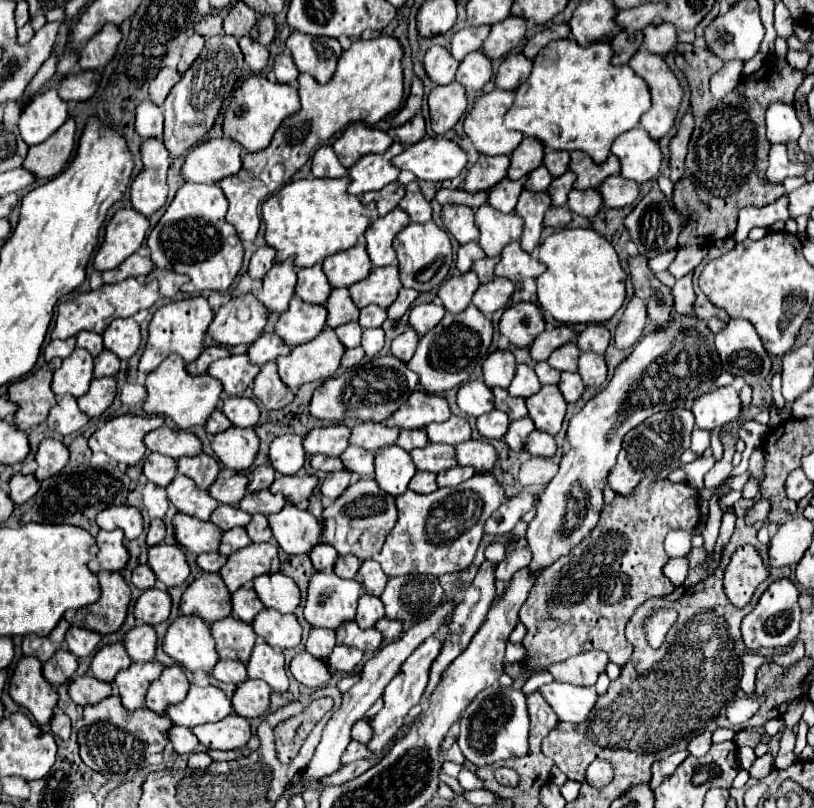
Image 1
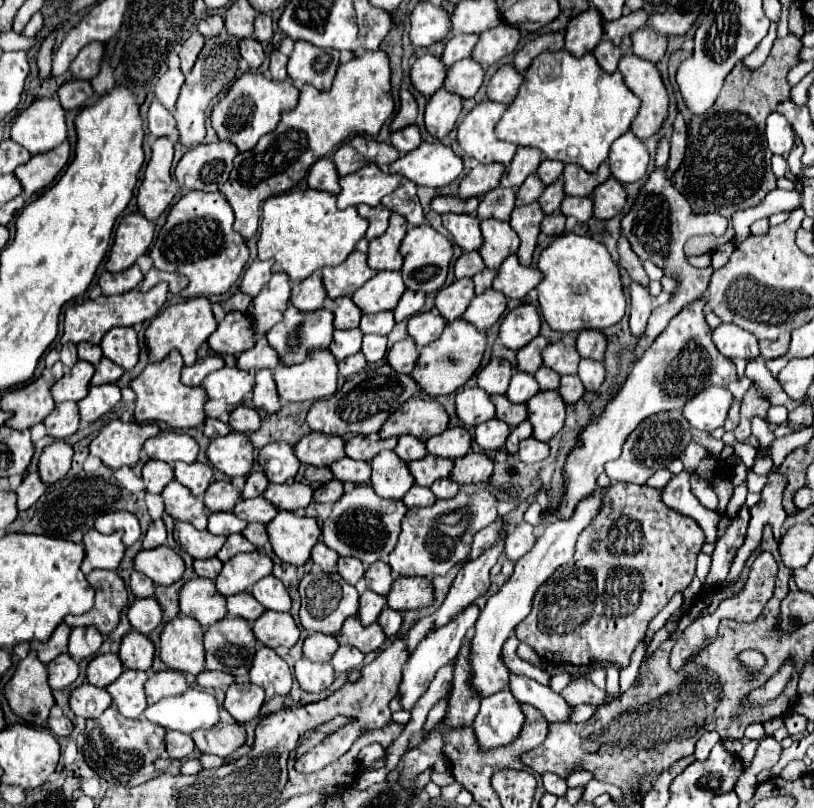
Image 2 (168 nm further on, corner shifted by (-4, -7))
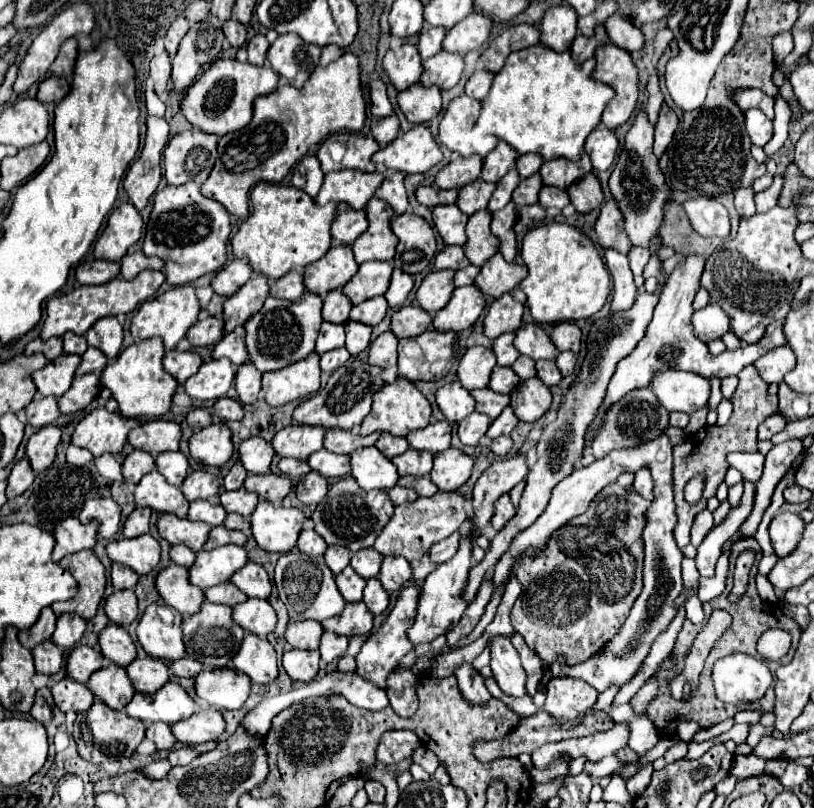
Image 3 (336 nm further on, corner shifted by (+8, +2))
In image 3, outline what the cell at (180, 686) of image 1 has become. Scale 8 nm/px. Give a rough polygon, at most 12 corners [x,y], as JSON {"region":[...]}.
{"region":[[134,659],[126,671],[140,693],[170,681],[166,663]]}

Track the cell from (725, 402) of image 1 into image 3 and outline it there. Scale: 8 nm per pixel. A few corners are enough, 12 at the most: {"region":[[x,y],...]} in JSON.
{"region":[[656,373],[652,389],[668,411],[688,415],[710,399],[706,377]]}

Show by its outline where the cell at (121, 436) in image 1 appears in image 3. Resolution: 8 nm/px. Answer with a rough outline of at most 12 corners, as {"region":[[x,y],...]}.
{"region":[[98,407],[76,425],[72,445],[94,457],[120,453],[138,419]]}

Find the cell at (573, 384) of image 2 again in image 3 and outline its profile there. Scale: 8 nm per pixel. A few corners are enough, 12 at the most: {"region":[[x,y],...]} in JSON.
{"region":[[536,361],[538,377],[548,387],[560,385],[554,361]]}

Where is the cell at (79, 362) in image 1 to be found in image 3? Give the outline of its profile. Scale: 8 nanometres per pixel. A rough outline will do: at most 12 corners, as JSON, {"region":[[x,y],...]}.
{"region":[[80,355],[48,361],[34,373],[38,393],[64,395],[72,385]]}

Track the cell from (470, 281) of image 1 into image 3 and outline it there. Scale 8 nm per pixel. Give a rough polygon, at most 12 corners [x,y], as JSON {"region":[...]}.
{"region":[[452,269],[424,277],[416,299],[434,315],[454,289]]}

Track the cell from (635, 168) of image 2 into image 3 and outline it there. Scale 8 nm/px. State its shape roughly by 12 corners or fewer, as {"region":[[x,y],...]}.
{"region":[[606,127],[594,129],[584,149],[596,171],[616,159],[618,137]]}

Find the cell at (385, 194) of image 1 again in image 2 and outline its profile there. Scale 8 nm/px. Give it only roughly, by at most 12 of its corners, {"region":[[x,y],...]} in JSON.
{"region":[[362,204],[358,214],[370,224],[364,238],[370,242],[386,232],[388,208]]}

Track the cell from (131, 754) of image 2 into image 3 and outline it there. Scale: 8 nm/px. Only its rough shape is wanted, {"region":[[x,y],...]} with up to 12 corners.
{"region":[[100,699],[74,721],[82,759],[130,759],[146,727]]}

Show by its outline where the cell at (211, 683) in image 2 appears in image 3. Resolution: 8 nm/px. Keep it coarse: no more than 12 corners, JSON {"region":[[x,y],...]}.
{"region":[[192,657],[174,661],[174,675],[196,677],[202,671],[202,663]]}

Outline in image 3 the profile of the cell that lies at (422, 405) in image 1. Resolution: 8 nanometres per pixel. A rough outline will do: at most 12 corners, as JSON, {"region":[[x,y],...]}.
{"region":[[406,379],[374,393],[360,433],[406,437],[430,423],[428,399]]}

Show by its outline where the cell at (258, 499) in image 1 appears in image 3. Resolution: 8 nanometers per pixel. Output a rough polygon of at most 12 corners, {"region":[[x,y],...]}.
{"region":[[224,491],[220,503],[228,513],[252,515],[258,495]]}

